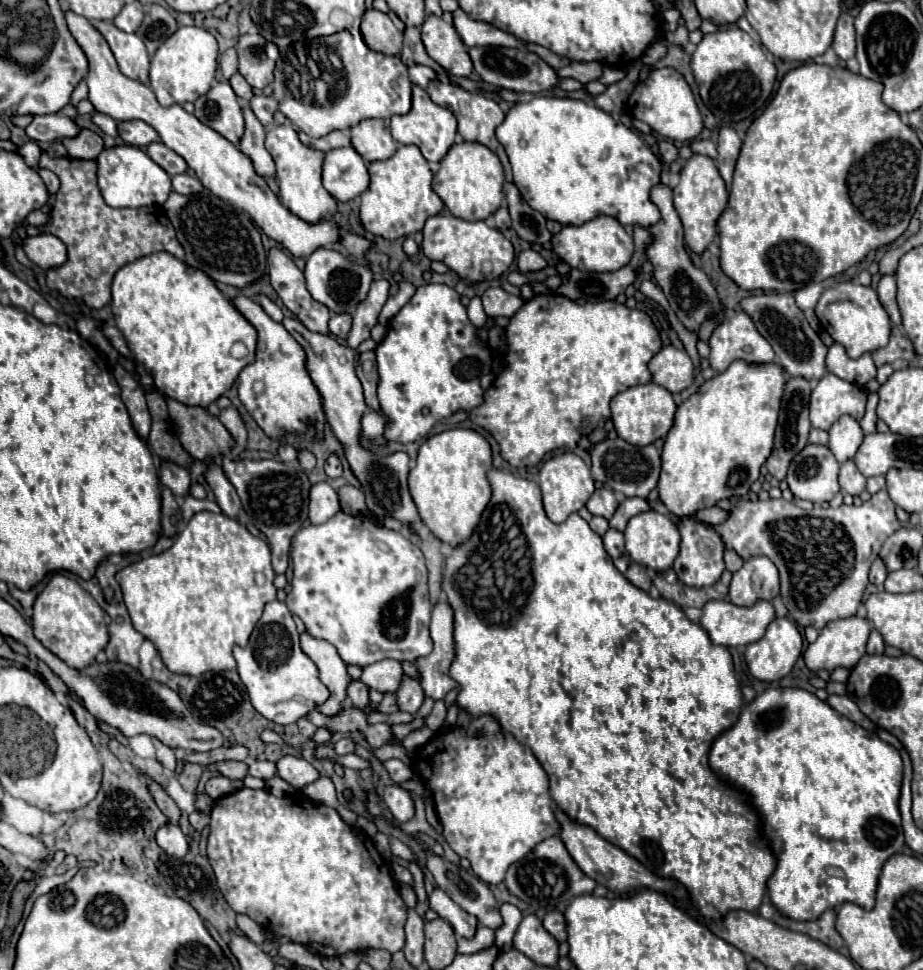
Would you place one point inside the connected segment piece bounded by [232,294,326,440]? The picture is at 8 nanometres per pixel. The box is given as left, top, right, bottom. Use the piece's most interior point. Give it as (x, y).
(289, 403)

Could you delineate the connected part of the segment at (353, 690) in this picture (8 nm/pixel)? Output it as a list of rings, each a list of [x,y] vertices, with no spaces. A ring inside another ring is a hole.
[[[350,682],[350,686],[348,686],[348,698],[352,700],[352,704],[358,710],[364,710],[370,704],[368,686],[364,686],[364,682]]]

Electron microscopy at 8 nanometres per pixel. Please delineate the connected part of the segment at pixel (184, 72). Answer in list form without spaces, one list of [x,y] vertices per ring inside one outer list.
[[[180,26],[152,56],[150,84],[158,102],[162,106],[172,106],[194,102],[196,98],[204,96],[214,84],[216,58],[218,58],[218,42],[208,30],[196,26]]]

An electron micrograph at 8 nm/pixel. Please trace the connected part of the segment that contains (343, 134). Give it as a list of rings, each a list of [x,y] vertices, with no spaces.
[[[298,130],[298,136],[300,136],[302,144],[306,144],[306,146],[310,146],[310,148],[316,148],[316,150],[320,150],[320,152],[328,152],[328,150],[342,148],[342,146],[348,146],[348,144],[350,144],[350,134],[348,134],[348,130],[334,130],[334,132],[326,134],[326,136],[322,136],[322,138],[316,138],[316,140],[310,138],[308,134],[300,132],[300,130]]]

